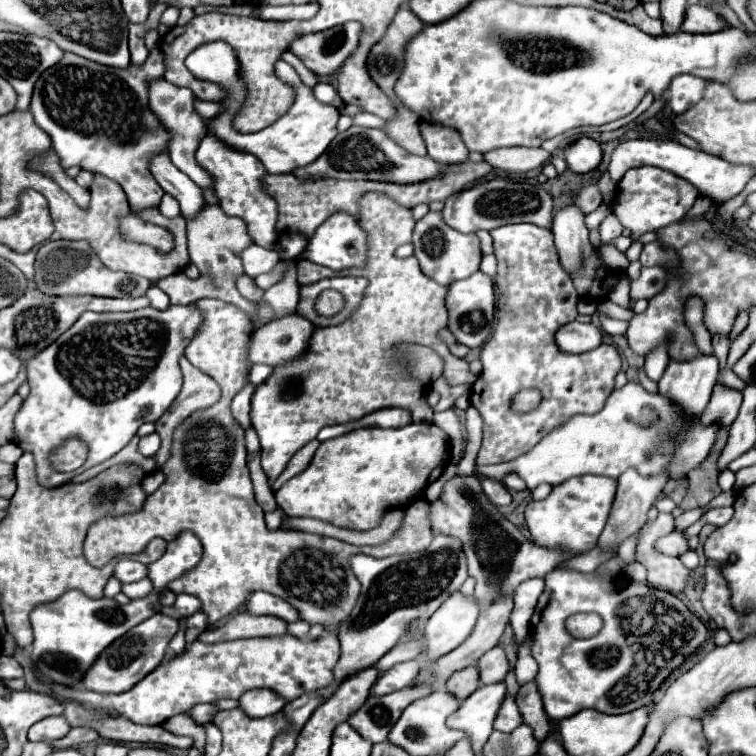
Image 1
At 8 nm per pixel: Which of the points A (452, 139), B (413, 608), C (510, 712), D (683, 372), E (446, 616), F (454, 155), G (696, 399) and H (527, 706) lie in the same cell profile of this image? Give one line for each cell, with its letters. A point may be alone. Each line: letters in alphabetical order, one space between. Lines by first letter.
A F
B
C
D G
E
H

